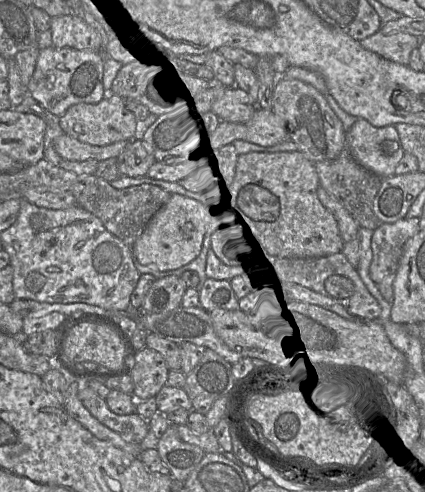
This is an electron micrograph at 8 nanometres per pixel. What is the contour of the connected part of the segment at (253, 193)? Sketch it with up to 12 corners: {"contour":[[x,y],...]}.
{"contour":[[299,151],[238,156],[228,207],[273,258],[342,251]]}

